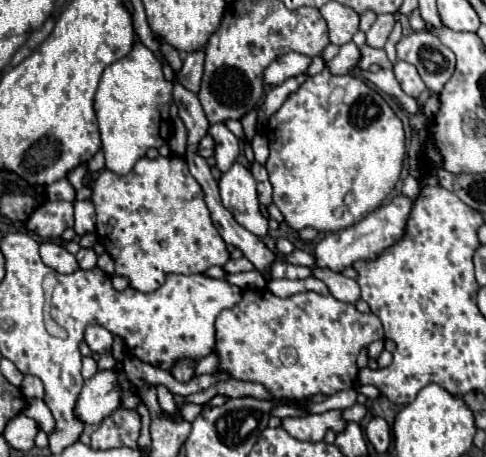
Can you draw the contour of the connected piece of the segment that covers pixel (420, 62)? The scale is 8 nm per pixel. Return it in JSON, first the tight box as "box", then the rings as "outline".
{"box":[396,31,454,93],"outline":[[[430,31],[410,33],[408,37],[402,37],[396,49],[400,61],[418,67],[418,73],[430,91],[440,93],[444,89],[444,83],[448,83],[452,77],[454,55]]]}

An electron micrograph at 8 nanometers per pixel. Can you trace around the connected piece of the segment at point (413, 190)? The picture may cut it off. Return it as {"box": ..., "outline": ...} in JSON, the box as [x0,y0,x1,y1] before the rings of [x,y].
{"box":[402,175,420,199],"outline":[[[408,175],[406,179],[404,179],[404,183],[402,183],[402,193],[406,195],[406,197],[410,197],[410,199],[416,199],[416,193],[418,193],[420,189],[418,189],[418,179],[416,177],[412,177],[412,175]]]}

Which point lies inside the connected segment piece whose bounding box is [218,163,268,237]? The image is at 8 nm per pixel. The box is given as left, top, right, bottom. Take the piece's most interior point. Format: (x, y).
(237, 187)

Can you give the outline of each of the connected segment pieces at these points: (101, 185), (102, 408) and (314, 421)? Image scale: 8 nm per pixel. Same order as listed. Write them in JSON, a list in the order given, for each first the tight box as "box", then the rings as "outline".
[{"box":[92,157,228,291],"outline":[[[142,157],[128,175],[104,169],[92,189],[92,203],[98,215],[96,237],[114,259],[114,275],[128,277],[138,291],[156,291],[168,273],[194,275],[228,261],[226,243],[208,215],[204,191],[192,179],[184,157]]]},{"box":[74,371,120,425],"outline":[[[98,371],[92,379],[84,381],[82,393],[76,401],[74,413],[82,423],[98,425],[114,409],[120,407],[120,389],[114,371]]]},{"box":[282,409,348,441],"outline":[[[332,409],[322,415],[304,415],[304,417],[282,419],[282,427],[300,441],[322,441],[328,429],[332,429],[338,435],[346,429],[346,425],[348,423],[342,419],[342,409]]]}]

